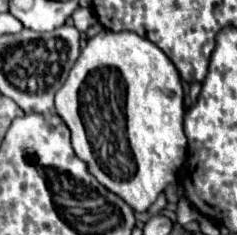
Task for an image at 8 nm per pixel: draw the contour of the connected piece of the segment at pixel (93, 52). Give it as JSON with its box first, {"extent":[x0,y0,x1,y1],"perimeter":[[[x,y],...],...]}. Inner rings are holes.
{"extent":[56,29,188,211],"perimeter":[[[102,29],[96,37],[88,39],[86,47],[80,49],[80,57],[68,73],[64,85],[56,91],[56,113],[66,121],[72,133],[72,147],[76,155],[88,163],[90,173],[112,193],[122,197],[134,211],[146,211],[164,187],[176,181],[182,163],[188,158],[187,137],[184,135],[184,91],[180,75],[174,63],[158,49],[152,41],[130,33],[130,31],[108,31]],[[122,81],[126,85],[124,113],[126,133],[120,137],[120,113],[122,113]]]}

